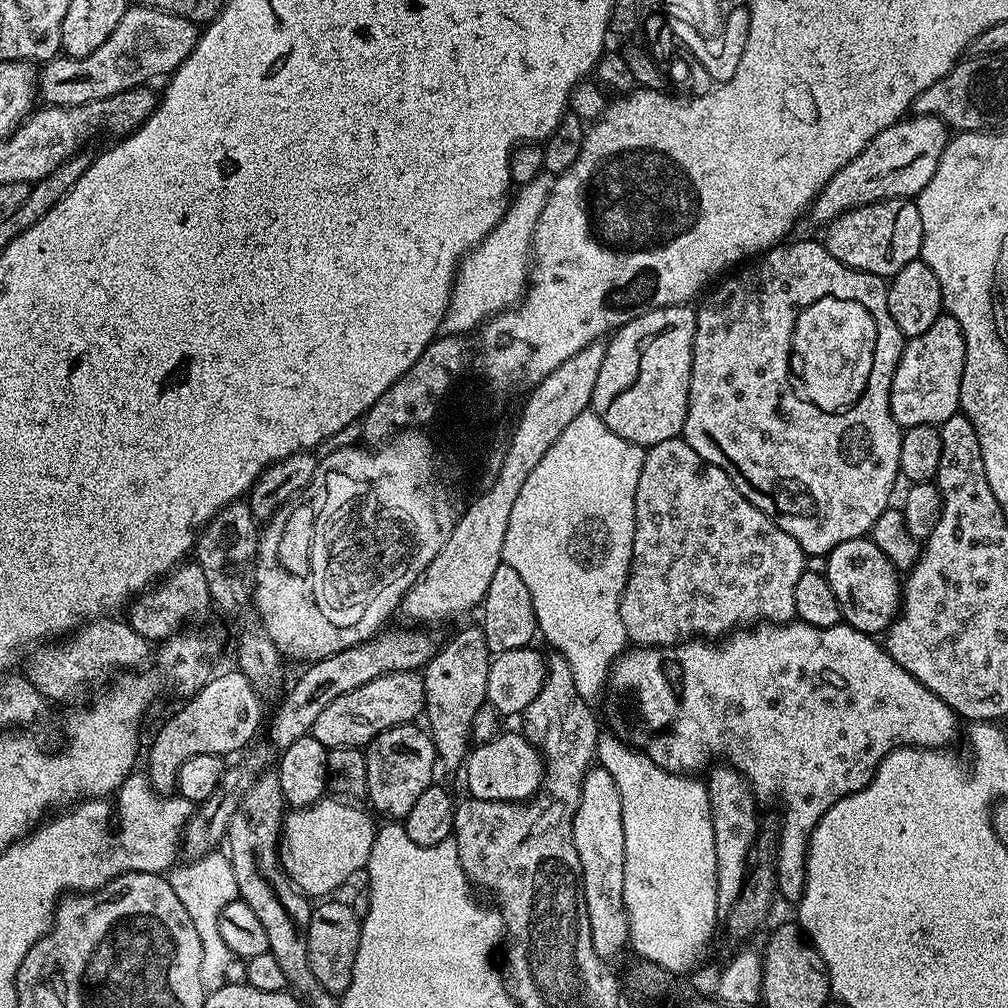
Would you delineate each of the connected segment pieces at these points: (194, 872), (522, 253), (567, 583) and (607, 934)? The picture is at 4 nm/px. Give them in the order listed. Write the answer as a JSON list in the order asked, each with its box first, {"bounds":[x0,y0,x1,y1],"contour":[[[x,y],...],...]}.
[{"bounds":[167,850,239,993],"contour":[[[213,850],[197,860],[177,863],[167,873],[170,886],[174,886],[174,894],[178,894],[178,902],[186,906],[186,914],[194,922],[194,930],[198,930],[198,938],[202,938],[202,986],[205,993],[217,992],[226,982],[226,966],[230,965],[233,954],[222,940],[220,933],[220,915],[230,902],[239,897],[238,878],[234,878],[234,866],[223,851]]]},{"bounds":[440,174,553,336],"contour":[[[541,174],[533,178],[529,184],[519,185],[520,192],[511,197],[508,209],[504,216],[490,230],[490,234],[477,248],[472,249],[460,262],[456,269],[456,283],[452,285],[452,297],[448,303],[448,309],[444,315],[444,321],[440,323],[440,332],[449,336],[468,334],[468,331],[479,329],[489,318],[497,312],[503,312],[520,303],[530,283],[530,261],[532,259],[532,235],[538,214],[542,214],[542,206],[546,206],[548,195],[552,193],[553,177]]]},{"bounds":[503,410,645,702],"contour":[[[591,410],[578,414],[562,434],[558,434],[558,442],[542,454],[542,462],[530,470],[530,478],[522,486],[518,499],[514,501],[514,507],[510,510],[510,523],[506,526],[504,535],[504,558],[503,563],[508,564],[521,577],[530,590],[530,602],[534,602],[534,614],[536,626],[541,637],[545,636],[553,644],[555,651],[566,658],[570,674],[574,674],[574,686],[578,686],[578,694],[589,702],[595,701],[595,696],[605,691],[608,682],[608,673],[612,671],[616,657],[625,651],[629,643],[626,634],[626,626],[622,626],[622,614],[620,613],[620,596],[624,593],[624,587],[630,574],[632,565],[632,547],[634,546],[634,530],[636,529],[636,491],[638,490],[638,474],[642,474],[642,462],[644,461],[645,449],[634,442],[626,442],[626,438],[618,438],[606,422],[598,418],[598,414]]]},{"bounds":[572,766,630,962],"contour":[[[593,766],[584,775],[578,810],[572,819],[572,837],[578,850],[594,950],[598,958],[612,962],[624,947],[629,947],[630,937],[628,911],[624,909],[626,838],[622,830],[622,798],[605,768]]]}]

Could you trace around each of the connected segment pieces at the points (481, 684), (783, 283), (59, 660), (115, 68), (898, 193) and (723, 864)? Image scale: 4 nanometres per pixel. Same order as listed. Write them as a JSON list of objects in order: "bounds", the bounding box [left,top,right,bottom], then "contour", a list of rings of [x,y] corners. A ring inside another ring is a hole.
[{"bounds":[422,627,494,769],"contour":[[[483,627],[464,628],[456,632],[445,644],[441,643],[432,655],[431,660],[424,665],[422,675],[424,678],[424,710],[423,715],[428,716],[427,731],[432,737],[436,747],[436,759],[441,765],[448,768],[463,769],[473,743],[472,727],[474,726],[474,714],[487,701],[487,678],[490,673],[494,654],[486,646],[486,634]]]},{"bounds":[682,239,906,558],"contour":[[[819,239],[796,240],[793,244],[788,243],[781,242],[776,247],[768,249],[755,262],[749,263],[752,264],[749,268],[741,267],[739,271],[732,274],[737,274],[737,276],[729,275],[723,281],[725,284],[704,305],[696,308],[692,377],[688,395],[688,413],[682,438],[702,459],[722,469],[730,478],[730,482],[734,482],[738,491],[754,506],[758,506],[758,510],[762,510],[762,514],[766,514],[778,527],[786,530],[786,534],[790,534],[790,538],[794,538],[794,542],[798,542],[798,546],[802,546],[805,554],[809,557],[824,558],[834,550],[834,546],[838,546],[842,542],[867,537],[871,533],[874,522],[878,522],[878,518],[893,503],[892,491],[895,490],[896,480],[898,481],[900,476],[902,429],[898,422],[894,422],[890,410],[890,386],[894,382],[894,370],[898,370],[898,362],[904,353],[906,338],[902,334],[902,330],[898,330],[898,322],[894,322],[894,318],[890,318],[889,281],[885,277],[863,272],[838,262],[838,258],[834,258],[834,254],[830,254]],[[824,292],[836,292],[836,296],[860,296],[860,300],[864,300],[864,304],[868,304],[868,308],[872,308],[872,312],[876,312],[876,324],[880,324],[880,348],[876,348],[876,372],[872,372],[872,384],[868,384],[868,396],[864,396],[864,400],[860,400],[860,408],[856,408],[856,412],[848,412],[848,416],[820,416],[820,412],[816,412],[816,408],[808,408],[808,404],[800,404],[800,400],[796,400],[796,396],[792,396],[792,392],[788,392],[788,384],[784,384],[784,356],[788,356],[788,328],[792,328],[792,320],[796,320],[796,308],[800,308],[800,304],[808,304],[808,300],[812,300],[812,296],[824,296]]]},{"bounds":[22,616,149,700],"contour":[[[101,616],[81,624],[71,635],[59,642],[48,642],[37,647],[27,657],[28,665],[26,660],[22,672],[44,695],[45,700],[76,700],[83,694],[87,684],[102,679],[107,672],[112,672],[115,668],[138,667],[147,658],[148,648],[149,641],[134,631],[128,625],[127,619]]]},{"bounds":[39,6,197,106],"contour":[[[130,6],[122,14],[122,22],[114,26],[114,34],[110,34],[94,54],[86,54],[77,60],[60,54],[39,69],[39,99],[48,106],[82,106],[91,100],[105,100],[119,92],[147,85],[151,76],[171,77],[196,48],[197,39],[197,25],[186,18],[162,10]]]},{"bounds":[810,115,950,226],"contour":[[[909,115],[894,126],[886,126],[875,136],[826,186],[817,192],[812,202],[810,216],[821,226],[827,226],[844,212],[861,208],[867,204],[876,204],[879,200],[895,200],[897,198],[915,198],[919,196],[926,182],[934,178],[934,170],[938,170],[938,158],[942,158],[942,150],[950,139],[948,125],[936,116]]]},{"bounds":[706,762,756,917],"contour":[[[720,762],[706,772],[708,801],[714,826],[714,858],[716,859],[716,915],[727,917],[728,911],[742,894],[748,878],[750,861],[756,846],[756,793],[752,791],[743,774],[727,763]]]}]

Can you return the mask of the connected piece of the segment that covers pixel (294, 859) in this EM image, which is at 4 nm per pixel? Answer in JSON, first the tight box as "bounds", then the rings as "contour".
{"bounds":[278,798,376,898],"contour":[[[325,798],[308,808],[289,811],[282,825],[282,843],[278,848],[281,865],[288,873],[293,885],[309,898],[324,898],[335,888],[340,888],[358,870],[367,867],[370,850],[373,848],[376,824],[360,808],[356,808],[340,798]]]}

